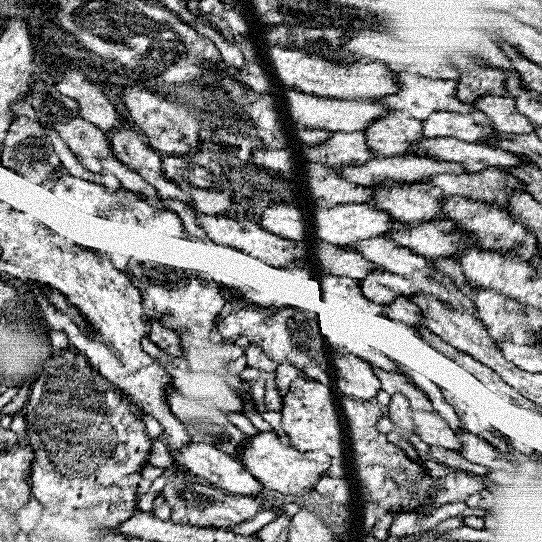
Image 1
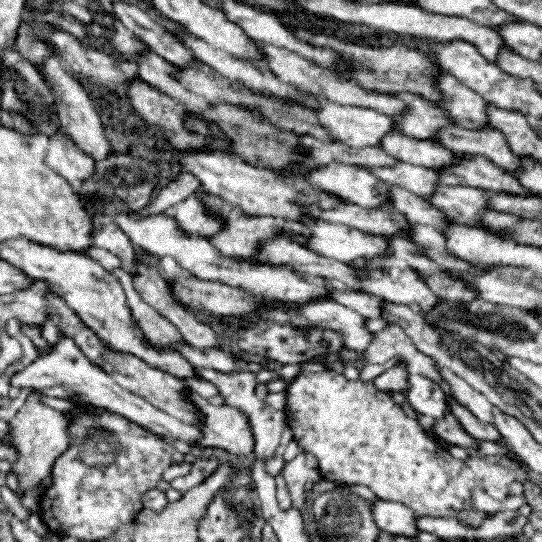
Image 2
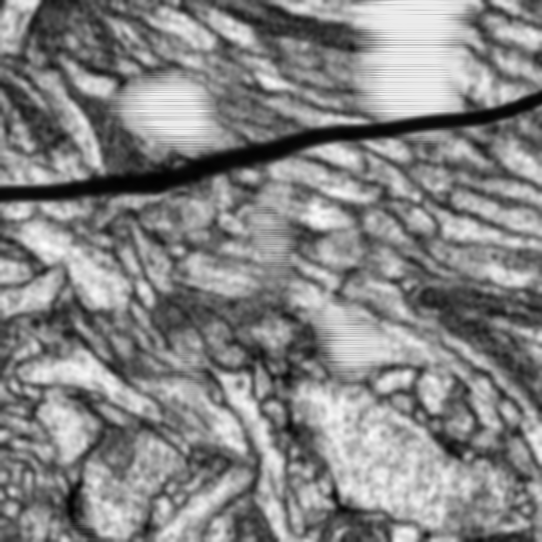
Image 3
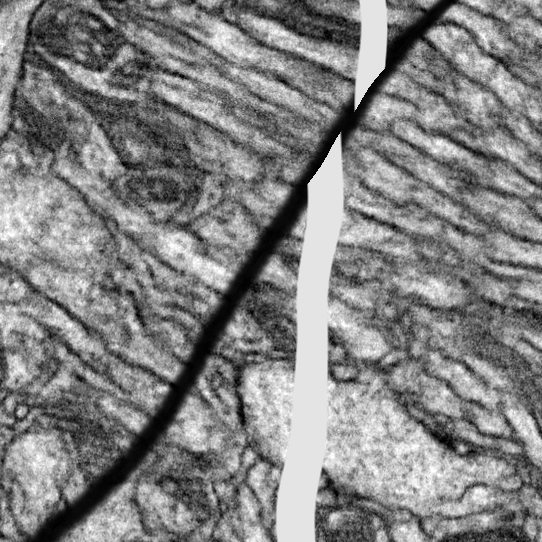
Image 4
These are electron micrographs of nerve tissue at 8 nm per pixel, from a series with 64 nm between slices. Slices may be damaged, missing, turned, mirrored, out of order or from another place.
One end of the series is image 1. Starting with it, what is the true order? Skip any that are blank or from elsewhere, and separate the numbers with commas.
1, 4, 2, 3

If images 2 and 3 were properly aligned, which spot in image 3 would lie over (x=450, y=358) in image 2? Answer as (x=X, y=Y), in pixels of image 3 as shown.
(x=454, y=340)

